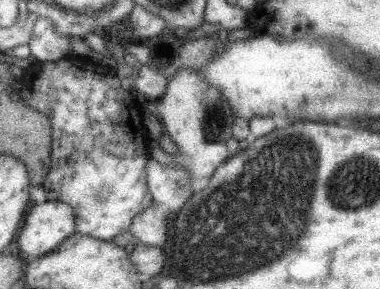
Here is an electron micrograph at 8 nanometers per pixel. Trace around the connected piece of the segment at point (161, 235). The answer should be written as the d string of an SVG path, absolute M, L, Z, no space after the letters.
M153 203L151 207L142 210L133 219L129 231L135 236L137 243L161 247L169 240L167 239L169 214L165 214L156 206L157 204Z

